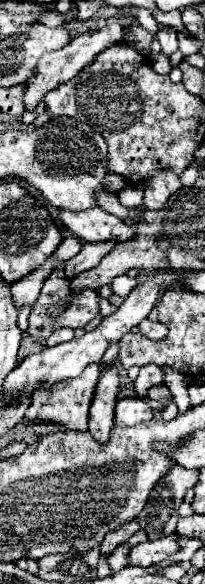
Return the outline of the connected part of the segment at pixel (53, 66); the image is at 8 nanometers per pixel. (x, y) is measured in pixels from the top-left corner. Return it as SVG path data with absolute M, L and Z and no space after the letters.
M125 17L111 19L103 29L97 29L97 31L87 31L87 33L81 33L77 37L73 37L63 49L57 49L57 51L51 51L47 55L41 57L41 61L37 63L37 69L35 69L35 75L27 81L27 93L25 93L25 109L35 109L41 99L45 97L47 91L51 91L55 85L59 83L65 83L69 79L73 79L79 71L83 71L89 63L93 63L93 59L105 51L105 47L111 47L115 43L121 43L123 41L123 27L127 23L128 19Z

